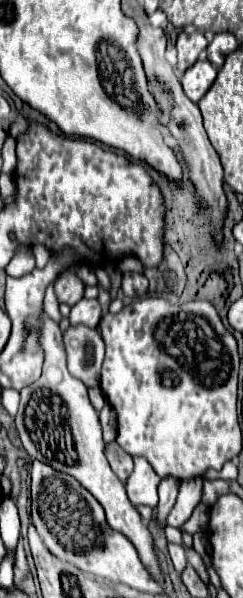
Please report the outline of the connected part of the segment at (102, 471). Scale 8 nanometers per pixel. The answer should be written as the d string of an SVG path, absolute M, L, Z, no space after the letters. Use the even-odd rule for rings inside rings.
M48 315L44 317L42 327L42 349L46 353L42 377L34 385L20 391L22 399L16 415L16 429L26 453L32 459L46 463L60 473L76 477L100 501L100 505L106 511L108 525L132 541L140 559L150 569L154 579L162 581L158 559L152 549L152 535L148 527L142 523L136 507L130 503L124 483L114 475L114 471L108 465L108 459L104 455L104 439L98 413L88 399L86 385L82 385L82 381L68 373L60 327Z

